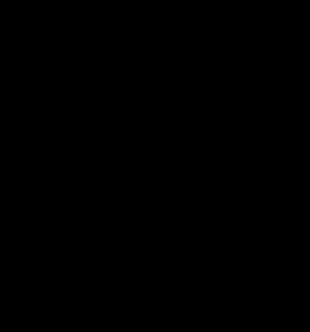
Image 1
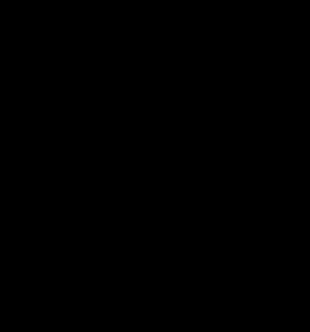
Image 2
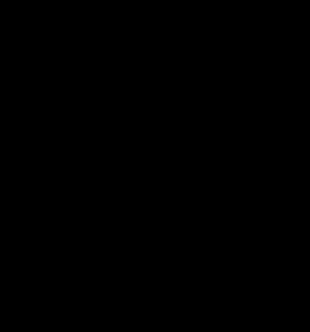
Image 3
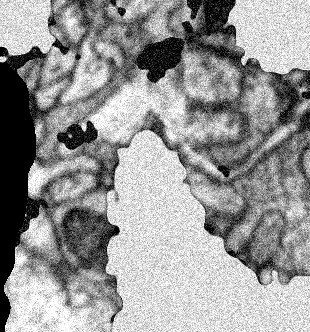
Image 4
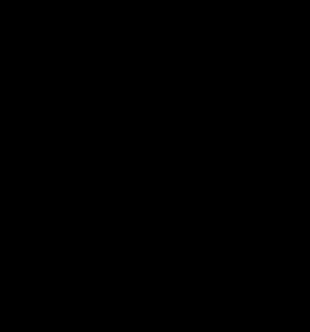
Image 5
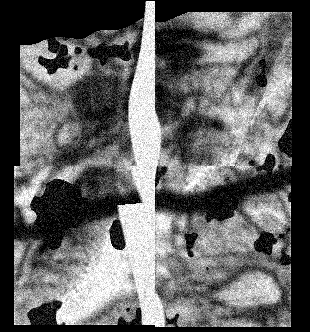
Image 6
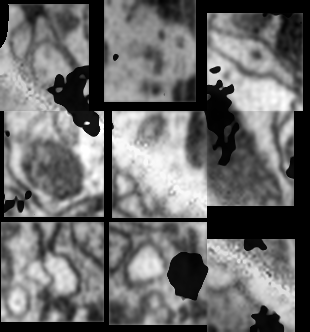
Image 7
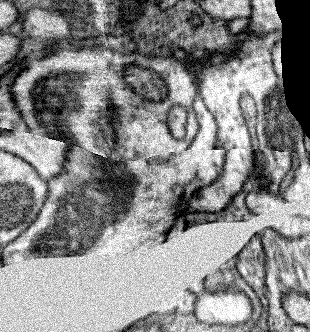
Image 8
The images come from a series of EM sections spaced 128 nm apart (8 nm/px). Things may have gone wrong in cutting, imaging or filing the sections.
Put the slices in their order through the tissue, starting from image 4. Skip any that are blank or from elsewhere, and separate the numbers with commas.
4, 8, 6, 7

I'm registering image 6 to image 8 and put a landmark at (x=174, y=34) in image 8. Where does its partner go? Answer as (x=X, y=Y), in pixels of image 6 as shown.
(x=209, y=140)

